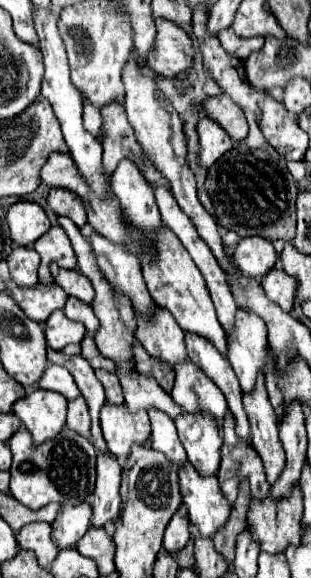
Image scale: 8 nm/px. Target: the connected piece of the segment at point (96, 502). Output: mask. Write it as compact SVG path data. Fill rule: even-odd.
M111 454L97 456L97 484L91 502L93 528L103 528L105 522L111 522L119 516L121 512L119 484L121 484L121 468L117 460Z

